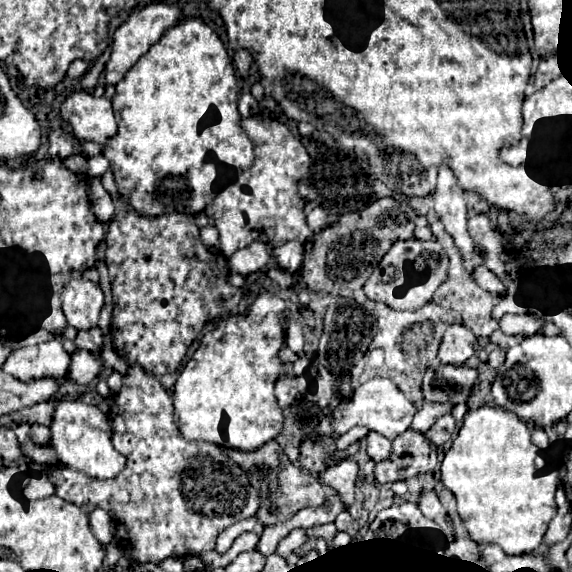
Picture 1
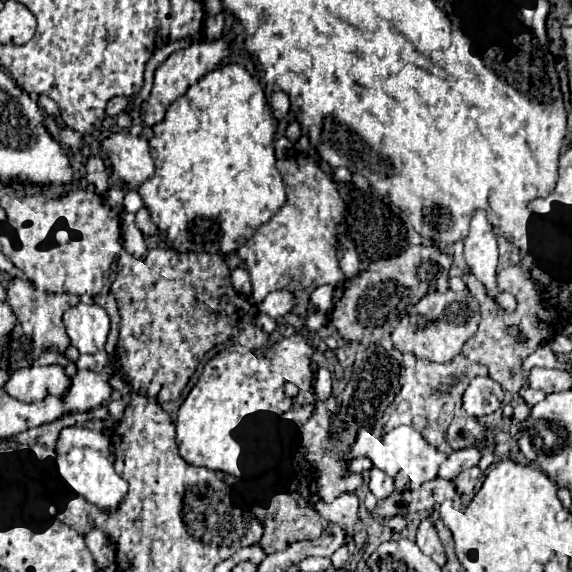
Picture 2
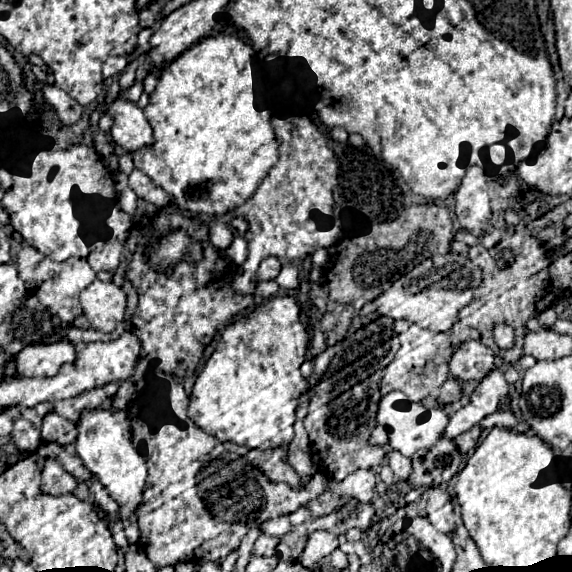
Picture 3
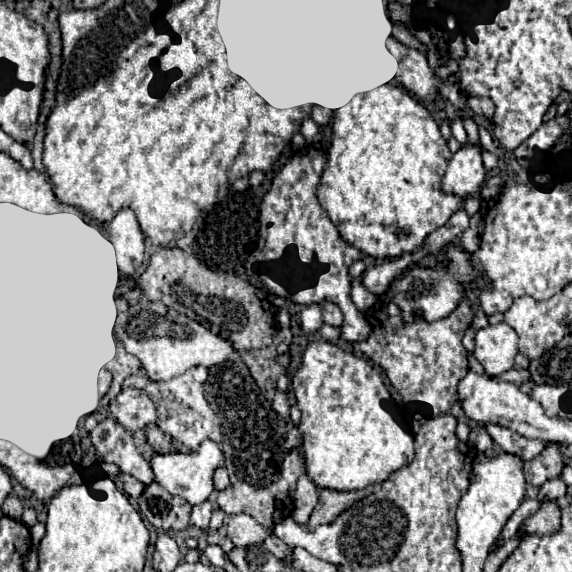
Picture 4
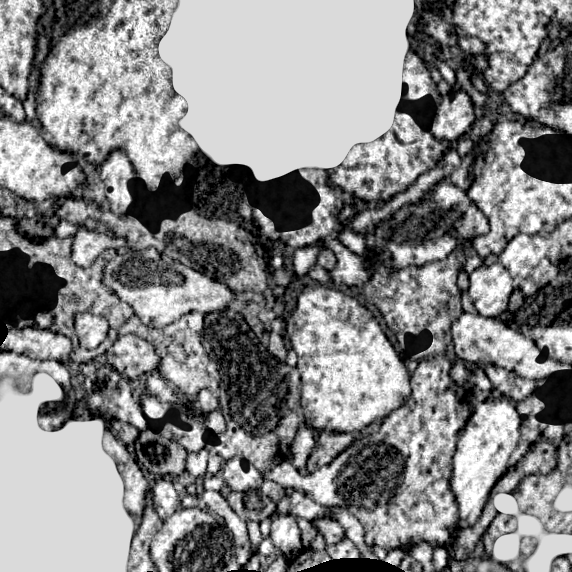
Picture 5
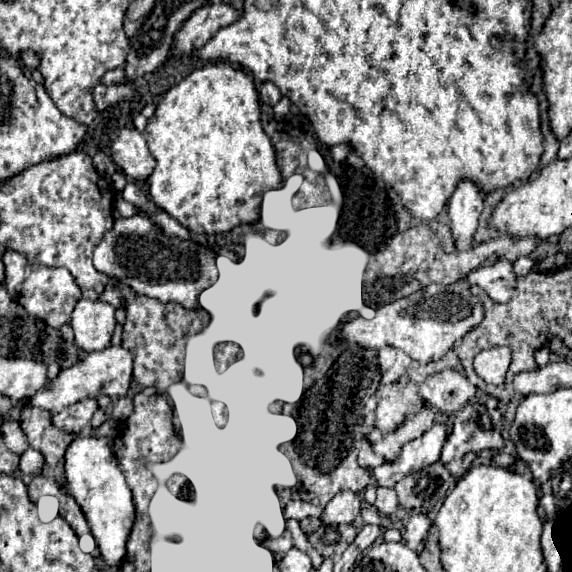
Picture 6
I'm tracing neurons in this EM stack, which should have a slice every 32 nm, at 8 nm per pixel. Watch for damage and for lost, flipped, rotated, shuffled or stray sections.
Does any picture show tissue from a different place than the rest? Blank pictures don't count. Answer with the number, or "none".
none

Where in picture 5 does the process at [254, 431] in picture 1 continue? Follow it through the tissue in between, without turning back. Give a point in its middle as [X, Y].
[350, 376]

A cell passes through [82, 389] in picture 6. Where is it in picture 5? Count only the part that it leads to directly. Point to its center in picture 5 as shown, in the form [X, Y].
[477, 341]

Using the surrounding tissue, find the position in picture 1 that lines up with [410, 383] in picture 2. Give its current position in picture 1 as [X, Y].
[384, 334]

